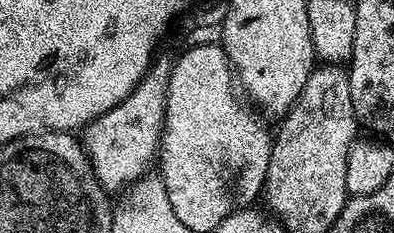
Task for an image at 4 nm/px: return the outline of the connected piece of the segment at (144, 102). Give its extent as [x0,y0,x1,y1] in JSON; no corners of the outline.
[82,56,172,191]

